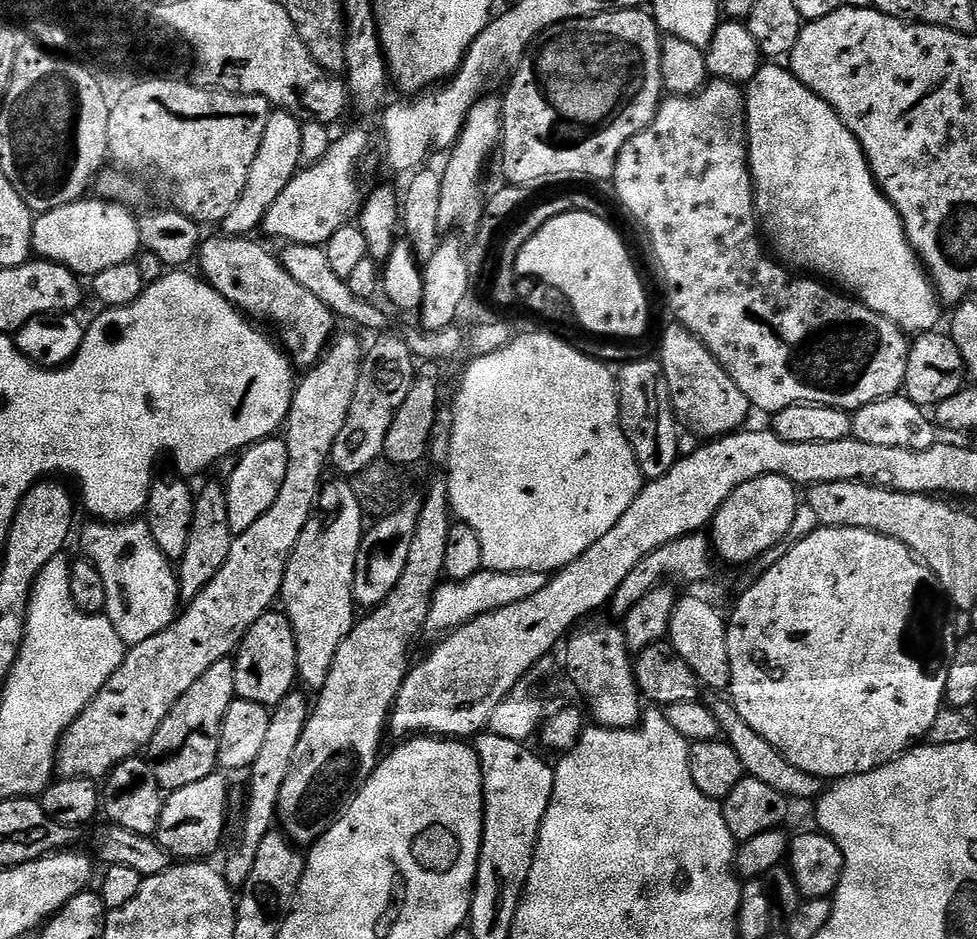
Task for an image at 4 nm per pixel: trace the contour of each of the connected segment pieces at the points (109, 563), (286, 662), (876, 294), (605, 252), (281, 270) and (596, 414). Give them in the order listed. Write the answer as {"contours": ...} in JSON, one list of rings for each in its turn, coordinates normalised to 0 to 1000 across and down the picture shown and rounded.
{"contours":[[[[93,555],[84,567],[85,591],[100,604],[107,621],[110,645],[106,654],[129,688],[144,686],[165,674],[184,650],[184,625],[177,600],[158,576],[150,555]]],[[[276,650],[252,671],[245,690],[240,695],[240,731],[247,745],[264,748],[272,755],[281,754],[293,739],[297,739],[305,728],[303,706],[305,692],[301,684],[301,671],[290,651]]],[[[779,67],[776,79],[772,79],[770,86],[764,91],[766,178],[770,181],[770,196],[774,199],[776,234],[780,240],[781,250],[784,252],[789,267],[808,286],[824,285],[827,289],[824,291],[851,300],[857,308],[863,309],[867,314],[879,319],[881,324],[885,324],[890,330],[895,330],[895,334],[903,334],[903,339],[915,343],[927,356],[945,356],[959,353],[961,345],[958,344],[962,341],[964,321],[958,314],[958,307],[954,304],[953,294],[950,293],[946,282],[942,280],[942,274],[938,272],[937,266],[933,265],[931,258],[927,253],[927,245],[919,224],[915,224],[915,219],[906,211],[901,199],[897,197],[897,191],[893,188],[893,182],[888,180],[888,169],[884,167],[884,162],[880,159],[879,151],[874,147],[874,143],[870,143],[868,135],[860,128],[860,124],[844,106],[833,101],[810,75],[803,69],[801,72],[798,68],[801,67]]],[[[580,226],[571,232],[563,232],[538,262],[528,276],[528,285],[536,285],[536,290],[550,290],[557,298],[565,298],[565,302],[573,302],[581,315],[585,315],[590,324],[590,332],[595,339],[607,342],[613,347],[614,354],[635,353],[641,356],[653,355],[658,359],[663,345],[663,328],[659,325],[659,302],[651,291],[651,281],[639,261],[639,256],[622,240],[623,235],[616,230],[603,226]]],[[[222,249],[222,251],[215,252],[214,256],[212,252],[206,259],[203,269],[204,281],[206,285],[204,289],[207,291],[208,297],[212,298],[213,304],[219,309],[223,309],[223,313],[227,313],[227,317],[235,321],[251,337],[265,343],[267,346],[284,345],[287,348],[286,365],[304,393],[314,394],[320,392],[328,384],[328,380],[336,372],[337,366],[340,364],[340,359],[345,353],[345,338],[341,335],[340,331],[335,328],[334,324],[324,314],[317,313],[312,306],[307,305],[294,291],[294,288],[287,281],[286,272],[279,271],[277,273],[262,257],[262,253]]],[[[545,351],[537,358],[529,357],[516,372],[508,376],[486,380],[483,389],[475,396],[471,419],[467,422],[464,441],[463,465],[456,508],[459,510],[460,535],[466,553],[489,569],[493,577],[493,599],[501,609],[560,609],[568,611],[578,605],[588,594],[600,590],[616,569],[624,563],[645,543],[645,535],[653,530],[661,512],[655,506],[655,497],[649,488],[649,479],[635,453],[635,425],[631,422],[631,400],[621,387],[599,379],[593,371],[581,365],[580,361],[567,358],[560,351]]]]}

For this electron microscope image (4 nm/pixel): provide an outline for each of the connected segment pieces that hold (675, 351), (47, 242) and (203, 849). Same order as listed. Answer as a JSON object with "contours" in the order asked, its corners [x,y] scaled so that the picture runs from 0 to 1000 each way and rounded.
{"contours":[[[[691,343],[680,354],[680,359],[676,362],[676,376],[673,382],[678,394],[682,398],[682,411],[686,415],[688,425],[688,436],[692,439],[692,446],[701,457],[709,456],[712,460],[718,460],[721,466],[736,466],[745,464],[749,460],[756,460],[763,455],[766,442],[771,442],[772,436],[764,420],[755,415],[751,403],[743,398],[741,391],[733,384],[731,377],[725,370],[711,358],[706,351],[702,351]]],[[[87,211],[80,215],[72,215],[68,219],[59,219],[59,224],[51,224],[50,226],[42,226],[36,231],[33,241],[33,266],[40,276],[53,277],[57,281],[62,281],[71,285],[73,290],[77,290],[83,296],[93,296],[100,293],[104,288],[113,288],[113,283],[125,283],[126,281],[134,281],[145,267],[143,259],[143,236],[140,227],[135,227],[136,224],[130,217],[120,217],[118,213],[107,213],[105,211]]],[[[224,821],[217,822],[207,833],[194,833],[182,841],[171,845],[166,858],[166,871],[158,894],[177,913],[188,918],[205,918],[225,903],[229,895],[229,881],[235,876],[233,867],[233,831]]]]}

